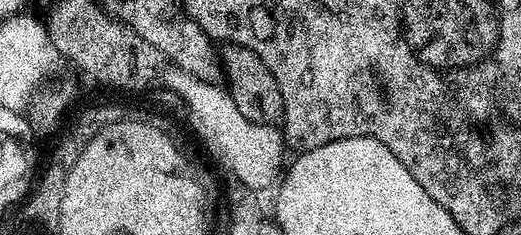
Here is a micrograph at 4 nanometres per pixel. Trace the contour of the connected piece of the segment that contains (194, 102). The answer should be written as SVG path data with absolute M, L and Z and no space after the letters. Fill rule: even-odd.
M175 67L167 68L160 77L165 87L176 93L188 109L188 121L208 151L236 180L237 184L261 191L277 182L282 168L284 140L277 126L264 126L249 122L233 101L229 90L219 84L200 81L190 73ZM279 173L279 175L278 175ZM278 175L278 176L277 176Z

